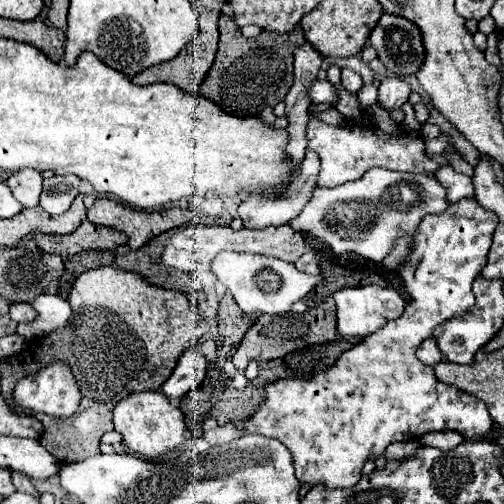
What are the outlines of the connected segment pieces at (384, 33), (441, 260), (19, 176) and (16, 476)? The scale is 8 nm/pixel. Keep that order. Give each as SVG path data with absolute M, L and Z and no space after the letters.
M382 14L368 38L378 52L378 60L388 68L390 76L416 76L424 64L424 40L416 24L396 14Z
M474 196L458 200L442 214L426 216L414 232L416 248L410 254L408 262L400 268L406 294L410 296L410 302L406 304L402 316L384 324L384 328L376 330L374 334L354 344L350 350L342 352L338 360L324 372L318 372L308 380L284 378L272 382L266 388L266 400L260 402L254 414L238 420L238 430L242 434L262 434L280 440L292 452L296 478L300 480L300 484L324 484L326 488L352 488L360 480L366 460L372 456L382 456L384 450L388 462L402 462L410 458L420 448L420 442L408 440L420 440L428 432L454 430L460 432L466 440L492 436L492 418L486 404L476 396L458 390L456 386L440 382L434 376L432 366L426 366L416 358L416 348L424 338L432 336L432 330L440 322L462 316L464 312L468 312L468 308L472 308L472 282L478 278L480 270L486 264L496 224L498 220L494 212L480 208Z
M30 168L14 172L6 180L8 188L12 188L12 194L24 208L34 208L38 206L38 198L42 192L42 174L34 172Z
M12 470L12 484L14 484L16 490L20 490L20 492L26 492L26 494L34 494L34 496L38 496L36 488L30 484L30 478L24 476L22 472L14 472L14 470Z

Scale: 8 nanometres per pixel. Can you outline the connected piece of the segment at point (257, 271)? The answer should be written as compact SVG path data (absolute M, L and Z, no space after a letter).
M220 252L212 262L212 270L218 276L218 280L236 298L236 304L248 314L250 312L262 312L262 314L290 312L292 304L308 294L312 286L310 282L314 284L320 282L320 276L300 272L292 262L282 262L272 256L248 254L248 252Z

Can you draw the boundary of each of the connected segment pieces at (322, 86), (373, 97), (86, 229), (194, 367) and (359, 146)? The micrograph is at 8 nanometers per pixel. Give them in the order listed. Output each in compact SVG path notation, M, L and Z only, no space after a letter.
M316 80L310 88L310 98L312 98L312 102L324 102L324 104L336 106L338 104L338 90L330 82Z
M362 86L360 92L358 92L358 98L360 98L360 104L362 104L364 108L368 108L368 106L376 104L376 100L378 100L378 90L376 90L374 86Z
M82 222L76 232L66 236L68 252L82 252L82 250L112 250L120 244L126 244L126 236L108 226L98 226L92 222Z
M192 346L190 350L186 350L180 356L180 360L178 360L172 376L162 384L162 392L170 400L182 398L188 390L192 390L194 386L198 386L204 380L208 362L210 360L200 352L200 348Z
M310 120L306 138L308 138L308 146L312 150L316 150L316 154L320 156L320 162L322 162L318 186L332 188L332 186L338 186L338 184L344 184L350 180L358 180L368 168L374 168L374 166L398 170L398 172L434 174L436 168L440 168L442 164L448 164L444 154L428 158L424 154L424 142L420 138L406 136L404 132L400 132L400 134L394 134L392 140L378 140L372 130L364 130L364 126L358 126L352 122L346 122L342 126L330 126L322 120Z

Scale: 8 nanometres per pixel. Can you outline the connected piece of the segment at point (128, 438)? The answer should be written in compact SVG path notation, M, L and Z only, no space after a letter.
M134 392L132 396L120 400L120 404L114 408L114 430L122 434L124 444L132 452L148 460L156 460L158 456L164 456L186 442L184 414L178 406L172 406L162 392Z

